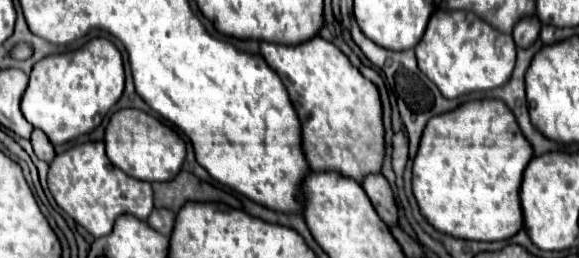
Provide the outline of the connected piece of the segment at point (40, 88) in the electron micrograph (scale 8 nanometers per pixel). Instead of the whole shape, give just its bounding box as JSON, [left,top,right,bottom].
[22,38,124,144]

